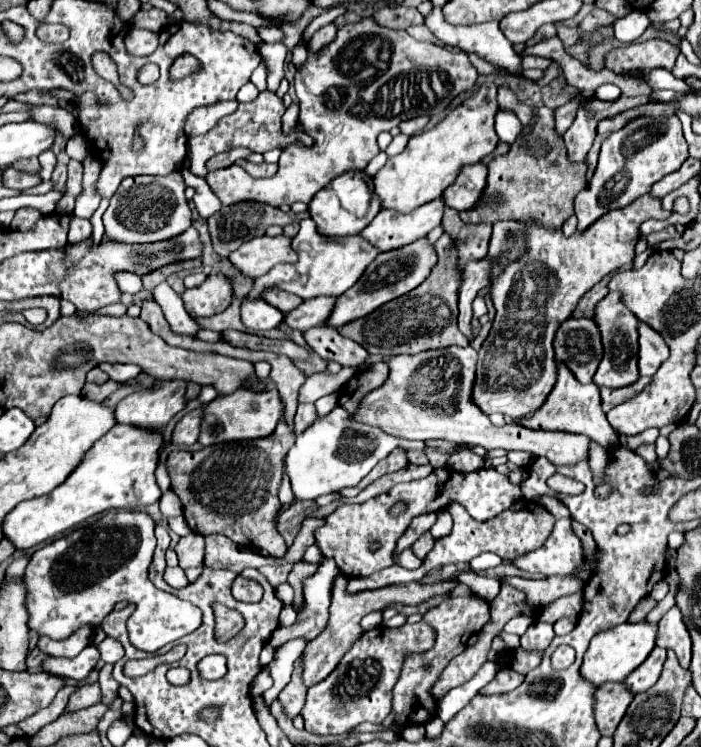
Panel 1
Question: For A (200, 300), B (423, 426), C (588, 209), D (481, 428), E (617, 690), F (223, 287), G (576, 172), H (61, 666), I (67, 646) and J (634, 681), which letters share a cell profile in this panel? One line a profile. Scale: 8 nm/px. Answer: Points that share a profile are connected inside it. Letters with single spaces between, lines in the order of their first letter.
A F
B D
C
E
G
H
I
J

